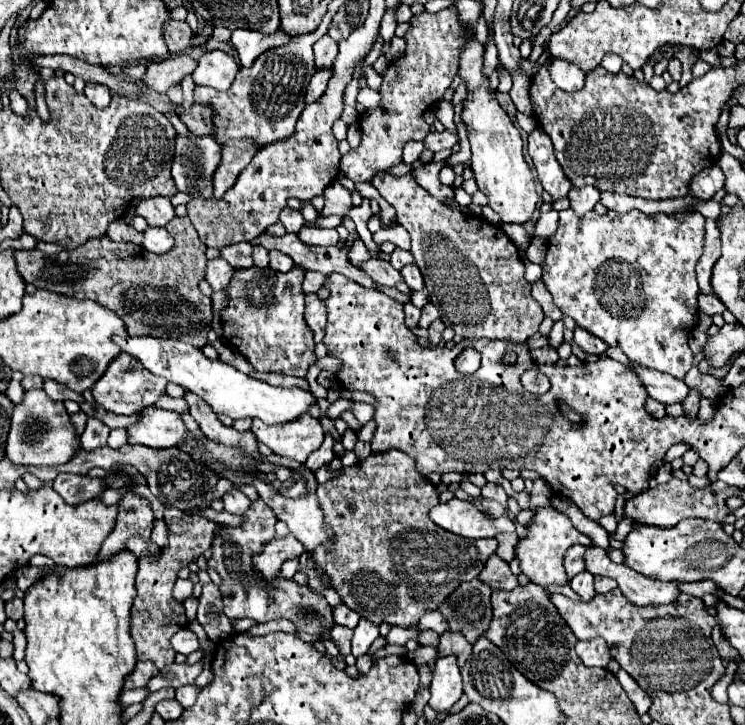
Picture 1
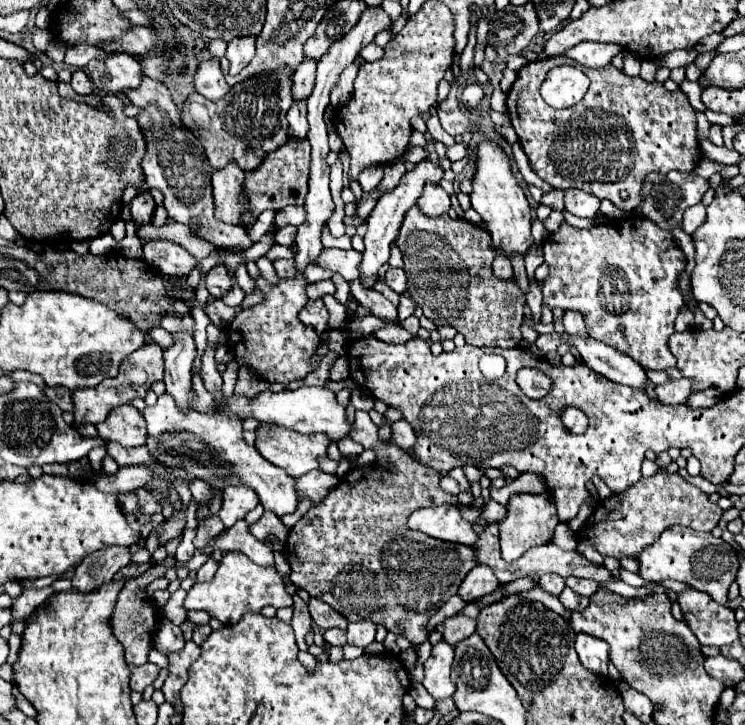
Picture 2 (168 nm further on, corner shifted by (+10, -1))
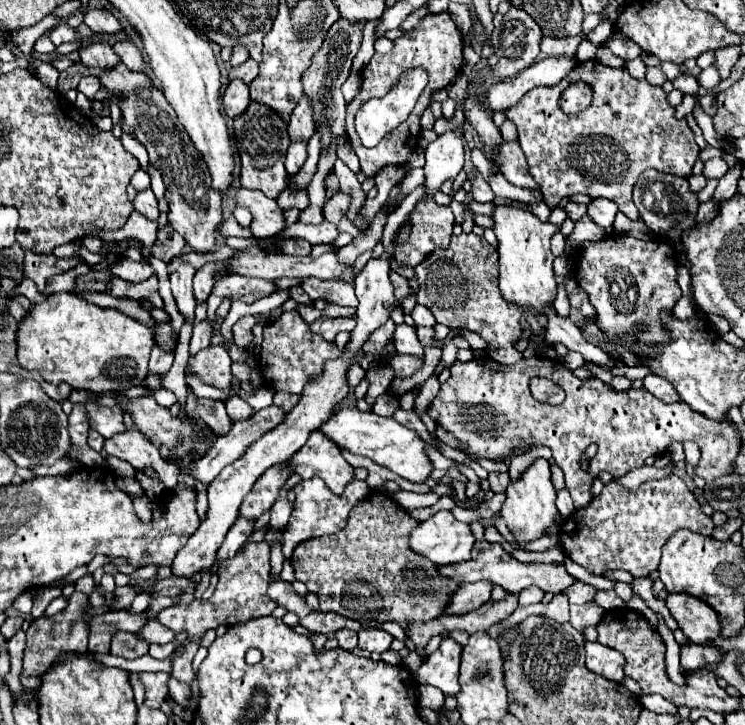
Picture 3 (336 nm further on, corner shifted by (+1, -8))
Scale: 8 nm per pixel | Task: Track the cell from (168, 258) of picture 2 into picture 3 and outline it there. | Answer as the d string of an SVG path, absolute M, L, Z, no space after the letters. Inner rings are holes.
M206 263L200 267L194 275L194 299L196 303L204 303L206 297L210 297L210 289L214 287L214 275L220 271L224 265L222 263Z

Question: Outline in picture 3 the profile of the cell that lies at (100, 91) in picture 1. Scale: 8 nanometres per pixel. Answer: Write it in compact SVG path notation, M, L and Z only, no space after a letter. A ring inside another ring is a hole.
M84 77L80 83L78 83L78 91L84 93L88 99L94 99L96 91L100 89L100 79L98 77Z

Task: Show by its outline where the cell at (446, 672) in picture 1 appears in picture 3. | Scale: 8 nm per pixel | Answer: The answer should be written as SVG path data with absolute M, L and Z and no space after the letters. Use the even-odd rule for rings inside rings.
M442 639L440 647L416 671L416 681L438 687L446 695L456 695L460 691L460 653L462 647L454 639Z

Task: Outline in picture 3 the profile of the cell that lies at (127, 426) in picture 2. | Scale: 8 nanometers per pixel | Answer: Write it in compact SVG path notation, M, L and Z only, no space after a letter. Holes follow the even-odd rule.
M86 403L86 413L88 413L90 429L98 431L106 439L116 433L122 433L126 429L124 421L122 421L122 411L118 407L104 407L100 403Z

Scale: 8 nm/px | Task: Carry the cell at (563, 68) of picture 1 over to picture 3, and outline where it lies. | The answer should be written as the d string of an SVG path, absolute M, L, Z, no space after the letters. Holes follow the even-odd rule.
M572 83L560 97L560 107L564 113L568 115L574 115L574 113L580 113L582 109L590 107L590 87L584 85L584 83Z

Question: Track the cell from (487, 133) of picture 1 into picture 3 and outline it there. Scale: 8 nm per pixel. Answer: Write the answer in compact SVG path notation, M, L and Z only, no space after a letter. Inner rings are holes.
M496 207L494 215L494 233L498 237L498 255L500 255L500 291L510 305L518 305L522 313L534 317L546 317L548 311L554 311L556 299L556 279L552 271L554 255L550 251L550 237L560 231L558 225L542 223L538 217L524 209L514 207Z

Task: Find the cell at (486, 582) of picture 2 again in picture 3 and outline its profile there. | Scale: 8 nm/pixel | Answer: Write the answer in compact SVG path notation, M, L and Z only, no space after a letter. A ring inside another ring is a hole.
M486 581L462 583L454 591L454 597L450 597L450 605L446 605L446 613L464 615L464 613L476 611L490 599L490 591L492 591L492 585Z

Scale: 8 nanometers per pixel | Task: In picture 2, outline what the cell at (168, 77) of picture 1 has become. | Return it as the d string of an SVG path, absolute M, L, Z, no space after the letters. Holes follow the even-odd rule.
M115 52L105 60L91 60L87 70L91 70L91 80L99 92L123 94L125 90L137 88L141 84L143 68L131 54Z

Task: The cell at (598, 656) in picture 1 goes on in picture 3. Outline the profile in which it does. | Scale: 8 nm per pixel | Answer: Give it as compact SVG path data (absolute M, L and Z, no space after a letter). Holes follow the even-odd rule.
M586 643L586 667L610 681L620 683L624 675L624 655L600 643Z

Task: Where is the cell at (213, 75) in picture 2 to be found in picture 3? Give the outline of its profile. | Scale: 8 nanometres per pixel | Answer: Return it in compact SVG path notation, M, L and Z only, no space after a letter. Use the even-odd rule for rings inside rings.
M230 81L222 99L224 99L224 113L230 119L240 117L242 113L246 113L248 105L250 105L248 85L242 83L242 81Z

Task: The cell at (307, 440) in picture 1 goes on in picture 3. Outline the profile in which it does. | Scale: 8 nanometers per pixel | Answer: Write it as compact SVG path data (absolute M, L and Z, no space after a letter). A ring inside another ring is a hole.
M318 431L310 433L306 445L290 457L290 465L294 473L302 475L302 479L324 479L336 495L342 495L344 487L354 479L354 467L342 457L334 441L322 437Z

